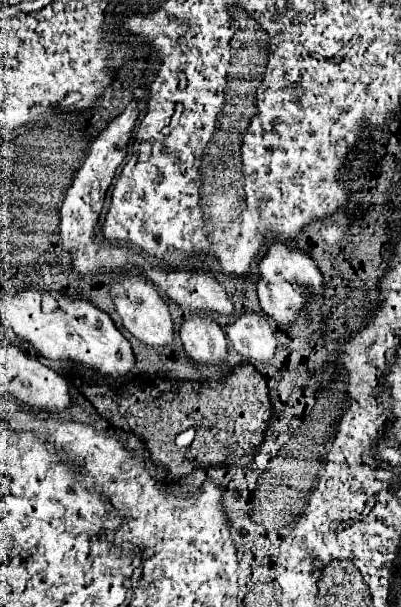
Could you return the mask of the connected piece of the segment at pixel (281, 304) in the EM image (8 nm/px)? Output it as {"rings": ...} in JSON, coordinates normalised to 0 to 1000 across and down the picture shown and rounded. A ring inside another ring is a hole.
{"rings":[[[683,397],[643,433],[643,496],[658,516],[698,535],[728,535],[743,522],[743,506],[753,506],[758,499],[753,473],[763,470],[778,470],[783,476],[803,473],[803,453],[788,443],[788,433],[753,410]]]}

